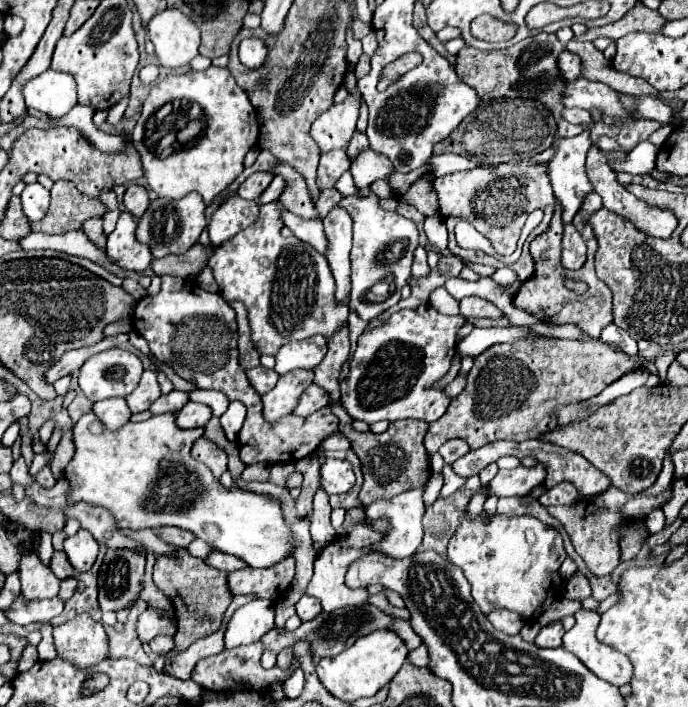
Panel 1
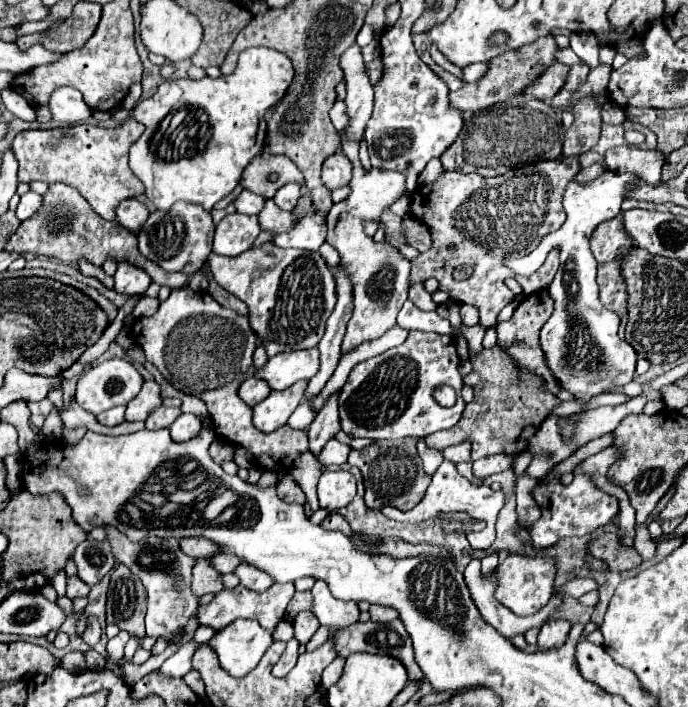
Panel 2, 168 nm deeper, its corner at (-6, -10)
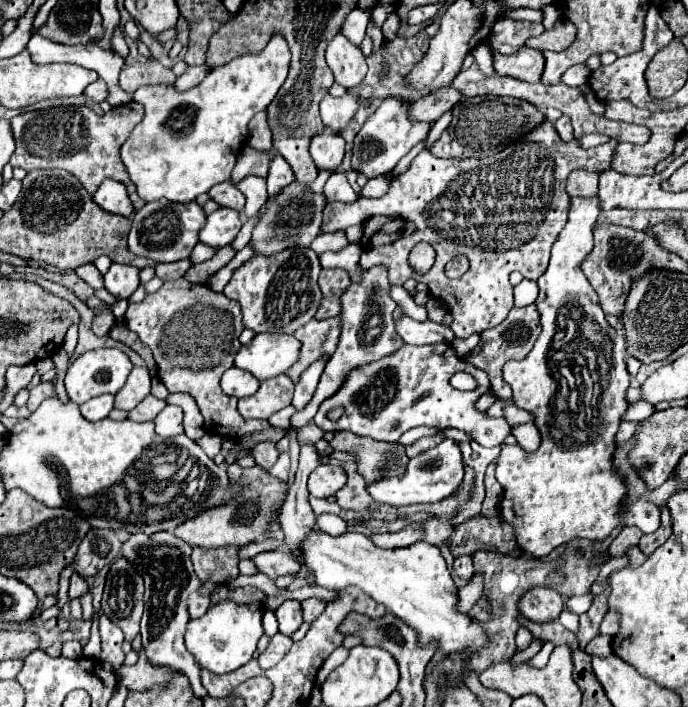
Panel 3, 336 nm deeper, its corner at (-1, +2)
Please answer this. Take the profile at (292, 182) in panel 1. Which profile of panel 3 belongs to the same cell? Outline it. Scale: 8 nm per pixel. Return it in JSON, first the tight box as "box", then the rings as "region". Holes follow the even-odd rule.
{"box":[231,146,271,182],"region":[[[245,146],[243,152],[237,158],[237,164],[233,168],[233,178],[231,180],[233,182],[243,180],[249,174],[266,178],[269,170],[269,166],[267,166],[269,156],[271,156],[271,152],[257,152],[251,146]]]}

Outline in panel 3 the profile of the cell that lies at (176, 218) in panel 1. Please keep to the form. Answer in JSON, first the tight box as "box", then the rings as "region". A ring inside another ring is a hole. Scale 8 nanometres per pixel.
{"box":[127,198,205,262],"region":[[[165,198],[147,202],[139,212],[133,214],[133,228],[127,238],[127,246],[133,254],[151,258],[155,262],[177,262],[189,258],[193,246],[199,242],[199,230],[205,226],[205,212],[197,202],[177,204]]]}

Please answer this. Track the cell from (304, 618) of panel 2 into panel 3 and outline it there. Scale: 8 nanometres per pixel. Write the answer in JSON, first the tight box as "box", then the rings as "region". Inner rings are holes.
{"box":[275,600,303,636],"region":[[[287,600],[275,610],[275,618],[279,622],[279,632],[291,636],[303,622],[301,618],[301,604],[297,600]]]}

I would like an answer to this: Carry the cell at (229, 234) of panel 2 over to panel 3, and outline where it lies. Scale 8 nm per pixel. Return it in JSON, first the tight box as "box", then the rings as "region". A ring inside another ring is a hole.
{"box":[199,208,243,248],"region":[[[219,208],[207,216],[207,222],[199,232],[199,242],[211,248],[223,248],[235,240],[241,226],[243,224],[239,212],[233,212],[229,208]]]}

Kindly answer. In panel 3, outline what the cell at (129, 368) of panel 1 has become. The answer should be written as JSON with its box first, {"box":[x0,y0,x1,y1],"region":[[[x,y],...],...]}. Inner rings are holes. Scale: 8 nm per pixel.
{"box":[65,348,133,404],"region":[[[117,348],[89,350],[89,352],[81,354],[79,358],[75,358],[71,362],[71,366],[67,368],[67,374],[65,374],[65,390],[67,390],[67,396],[71,398],[71,402],[83,404],[83,402],[87,402],[87,400],[91,400],[95,396],[101,396],[101,394],[115,394],[125,384],[131,368],[133,368],[133,364],[127,358],[127,354],[123,354]]]}

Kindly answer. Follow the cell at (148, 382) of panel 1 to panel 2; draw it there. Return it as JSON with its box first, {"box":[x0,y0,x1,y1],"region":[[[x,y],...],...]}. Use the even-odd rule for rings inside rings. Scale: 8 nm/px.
{"box":[126,380,162,420],"region":[[[150,380],[150,382],[144,382],[140,394],[126,406],[126,420],[146,420],[148,414],[158,408],[162,404],[162,398],[160,398],[160,386]]]}

